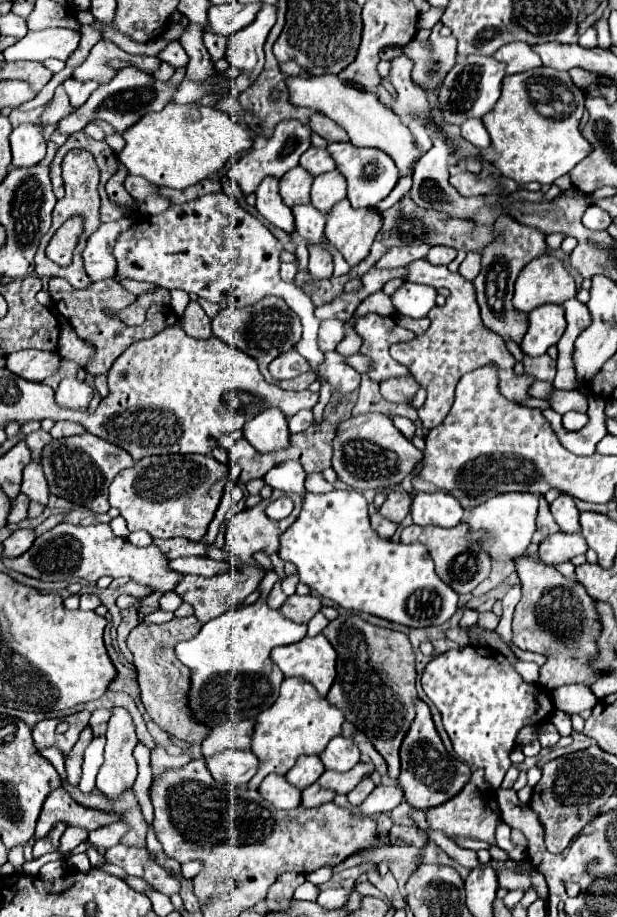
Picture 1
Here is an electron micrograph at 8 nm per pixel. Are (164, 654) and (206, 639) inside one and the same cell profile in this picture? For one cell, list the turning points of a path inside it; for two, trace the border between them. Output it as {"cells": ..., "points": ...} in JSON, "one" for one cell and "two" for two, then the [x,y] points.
{"cells":"two","points":[[202,624],[198,635],[193,639],[178,643],[175,648],[178,659],[186,667],[189,667],[191,671],[191,687],[188,695],[189,704]]}

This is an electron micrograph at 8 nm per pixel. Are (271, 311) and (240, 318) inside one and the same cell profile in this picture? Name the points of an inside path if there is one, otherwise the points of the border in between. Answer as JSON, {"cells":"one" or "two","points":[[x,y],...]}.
{"cells":"one","points":[[256,319]]}

